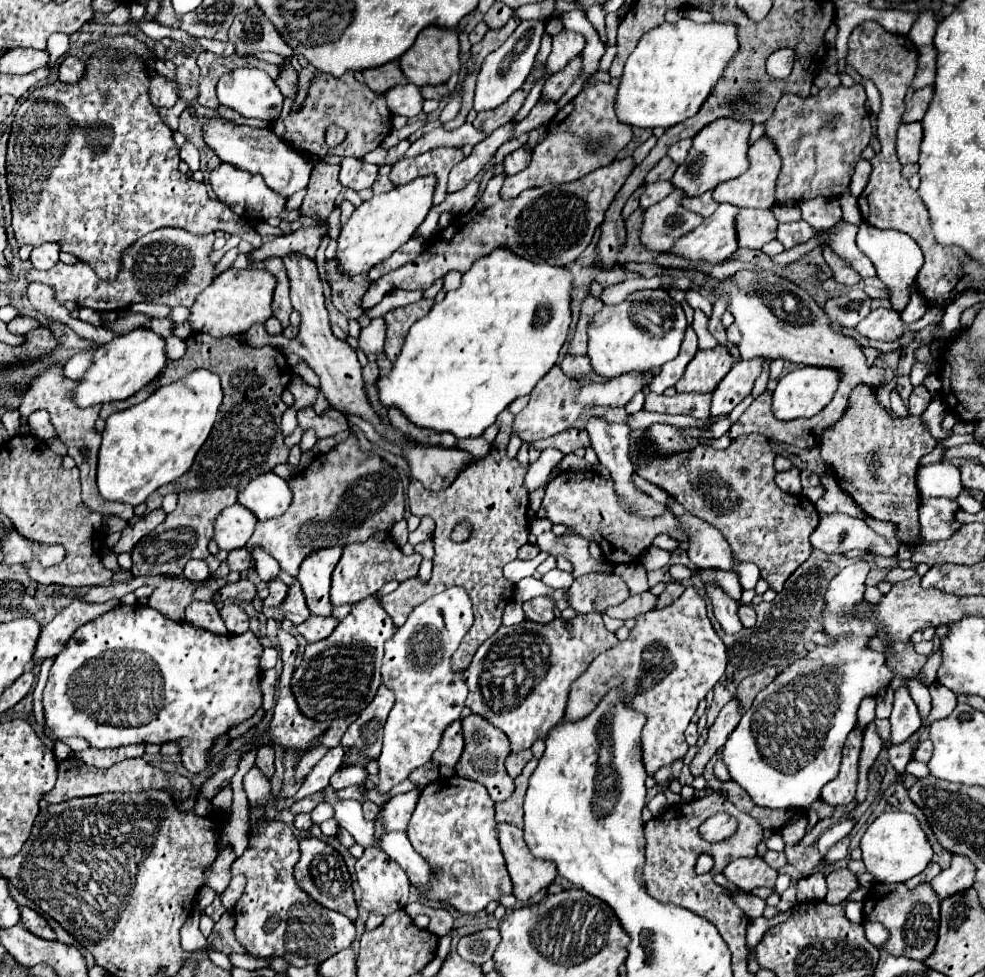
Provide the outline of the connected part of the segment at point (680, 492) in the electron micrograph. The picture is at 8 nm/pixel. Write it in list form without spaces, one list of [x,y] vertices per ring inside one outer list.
[[[751,433],[745,437],[737,437],[729,449],[717,451],[707,445],[697,445],[691,453],[679,453],[673,457],[649,457],[647,463],[643,463],[637,473],[667,491],[677,503],[683,505],[683,509],[709,525],[717,527],[723,537],[729,541],[731,549],[735,551],[737,559],[747,559],[757,563],[761,569],[761,577],[769,583],[771,589],[781,591],[787,577],[811,555],[811,543],[809,537],[815,531],[819,523],[819,513],[815,511],[815,505],[807,497],[789,495],[781,491],[775,485],[775,467],[773,467],[775,451],[771,449],[771,443],[767,437],[759,433]]]

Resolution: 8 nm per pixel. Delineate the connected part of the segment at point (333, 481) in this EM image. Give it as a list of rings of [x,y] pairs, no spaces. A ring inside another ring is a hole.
[[[351,435],[328,453],[315,457],[301,475],[289,479],[293,491],[289,511],[281,517],[259,523],[247,543],[247,551],[253,555],[253,549],[261,547],[279,561],[285,573],[297,575],[299,563],[309,555],[309,551],[317,551],[325,545],[349,545],[353,541],[363,541],[375,527],[389,531],[403,519],[405,513],[403,485],[397,469],[393,469],[393,475],[387,477],[379,473],[383,473],[383,459],[371,451],[361,451],[357,437]],[[373,475],[379,475],[381,479],[369,479]]]

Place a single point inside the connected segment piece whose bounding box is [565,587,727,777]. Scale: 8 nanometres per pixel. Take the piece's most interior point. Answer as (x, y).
(672, 658)

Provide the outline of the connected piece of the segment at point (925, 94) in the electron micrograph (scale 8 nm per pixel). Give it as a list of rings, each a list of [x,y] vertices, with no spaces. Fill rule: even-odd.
[[[927,85],[923,89],[917,89],[911,99],[907,101],[907,111],[903,115],[903,123],[909,123],[909,121],[921,121],[929,109],[929,103],[933,99],[933,85]]]

